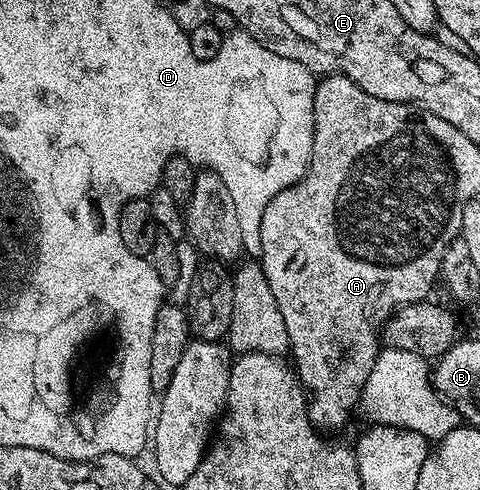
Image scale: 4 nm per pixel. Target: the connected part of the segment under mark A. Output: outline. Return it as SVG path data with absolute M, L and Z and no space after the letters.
M328 74L320 77L315 84L313 120L315 131L309 168L300 182L285 188L285 192L277 192L277 196L269 200L269 208L265 208L265 216L261 216L261 232L257 235L257 242L265 280L269 280L269 288L273 288L273 297L277 300L277 308L281 308L281 316L285 316L285 328L291 341L289 354L290 357L295 357L293 369L309 395L307 414L316 428L331 432L327 430L345 425L351 418L351 409L360 405L365 380L369 380L369 372L373 372L373 364L381 349L381 331L387 319L399 307L409 302L422 302L430 295L427 293L439 278L445 252L450 248L452 240L460 237L463 211L453 197L456 193L455 171L447 174L443 150L435 146L435 138L447 138L447 122L433 116L433 112L410 102L377 100L377 96L369 96L369 92L353 84L353 80L349 80L344 74Z

